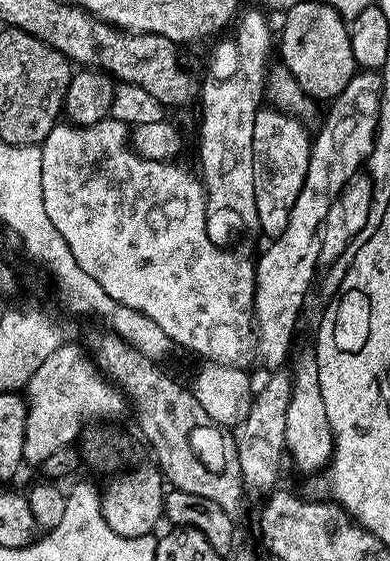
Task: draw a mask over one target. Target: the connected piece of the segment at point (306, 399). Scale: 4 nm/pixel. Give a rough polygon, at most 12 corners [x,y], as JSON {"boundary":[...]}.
{"boundary":[[313,350],[292,366],[289,458],[310,475],[334,458]]}

